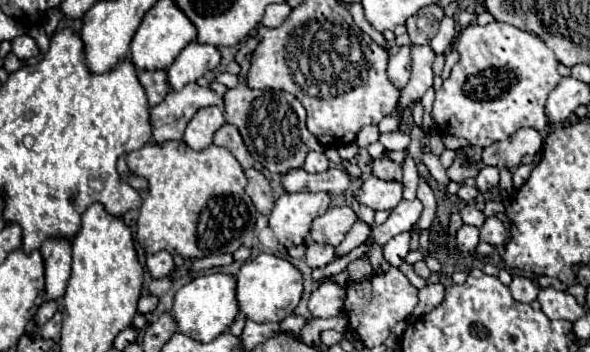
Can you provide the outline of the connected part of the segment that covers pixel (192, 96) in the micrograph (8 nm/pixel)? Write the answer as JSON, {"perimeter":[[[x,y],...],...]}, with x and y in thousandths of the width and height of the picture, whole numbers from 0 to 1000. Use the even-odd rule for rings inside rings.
{"perimeter":[[[315,239],[302,261],[288,261],[275,295],[258,307],[254,352],[258,352],[258,386],[268,409],[281,398],[305,398],[312,381],[312,364],[319,341],[346,301],[380,301],[376,278],[349,250],[329,239]]]}

